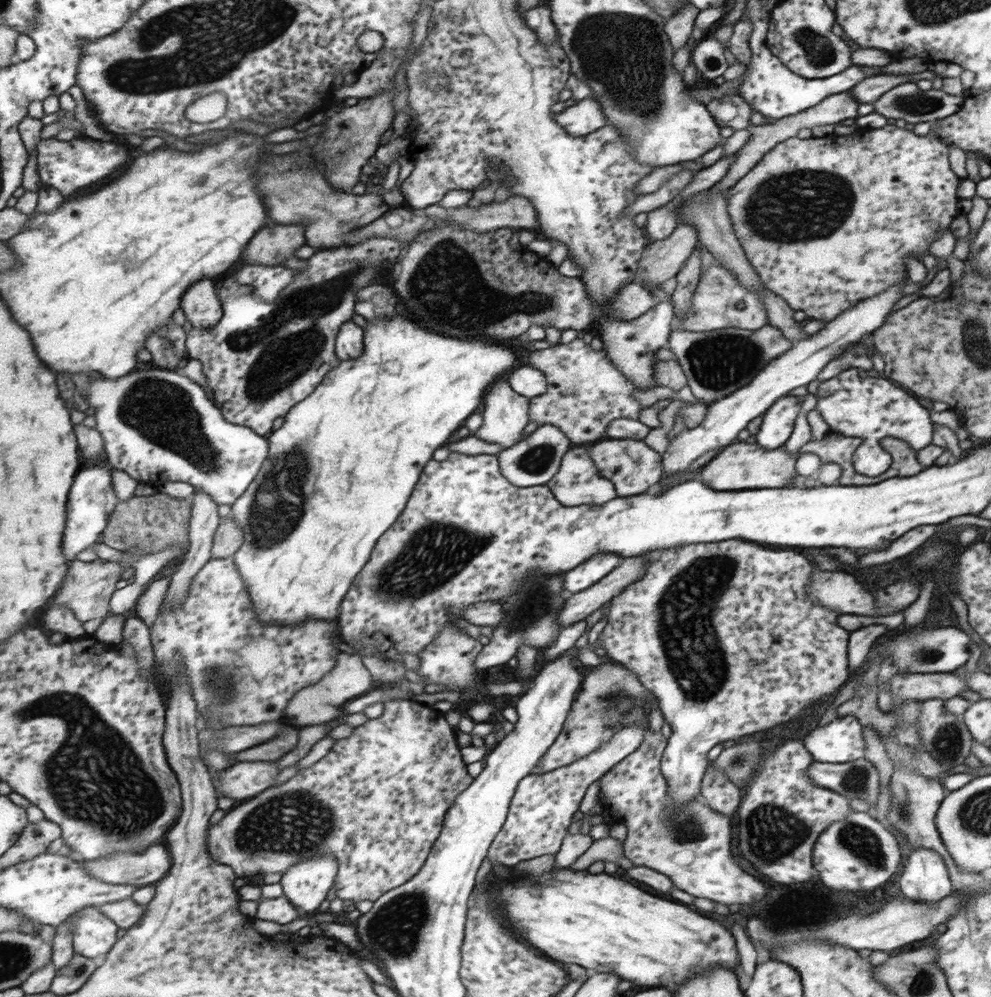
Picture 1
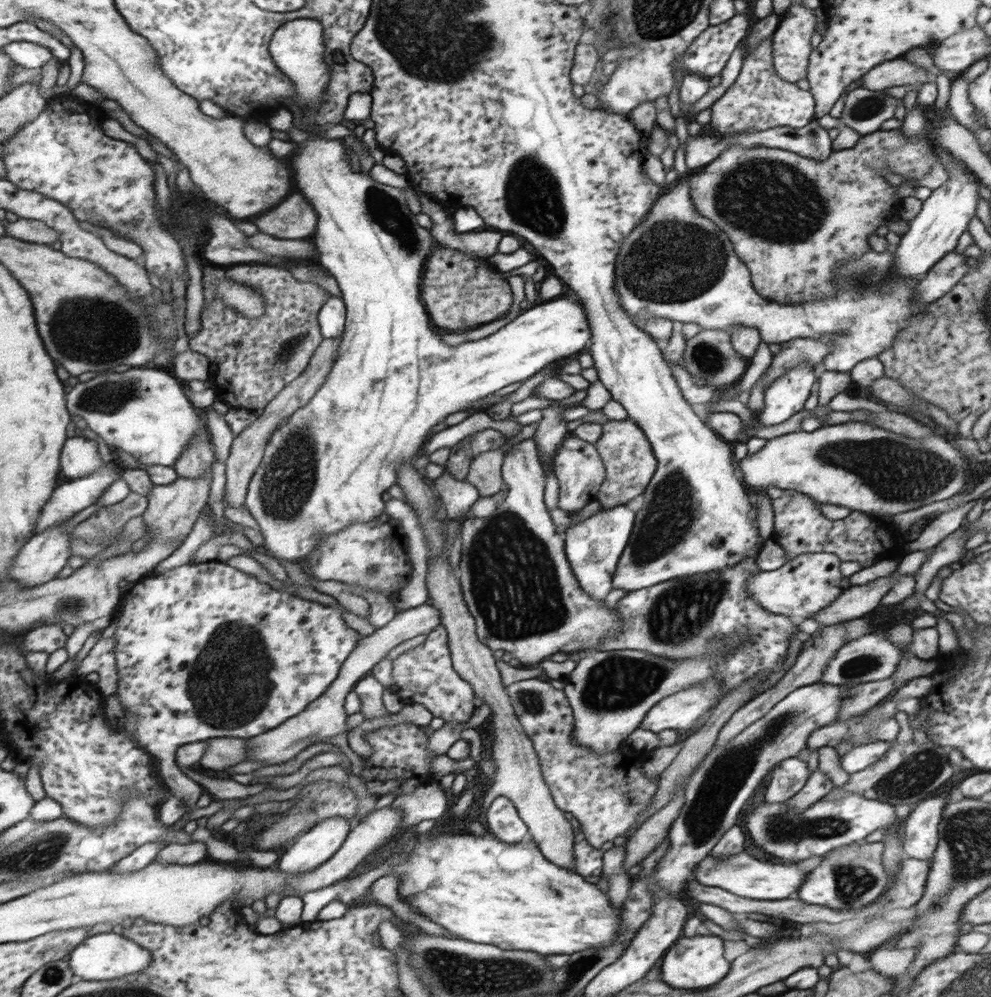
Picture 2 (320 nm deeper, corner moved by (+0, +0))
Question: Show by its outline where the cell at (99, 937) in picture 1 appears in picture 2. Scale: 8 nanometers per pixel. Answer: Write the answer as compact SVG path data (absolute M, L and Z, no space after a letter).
M120 930L97 933L87 937L71 954L69 963L74 973L87 981L117 981L127 976L134 976L152 966L155 956L149 949L133 939L121 934Z

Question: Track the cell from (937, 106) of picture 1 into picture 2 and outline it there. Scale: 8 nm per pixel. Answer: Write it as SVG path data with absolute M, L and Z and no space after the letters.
M861 86L856 87L846 93L845 98L843 98L841 121L839 123L841 126L848 126L851 130L860 134L875 132L879 129L881 122L893 118L893 112L899 100L901 98L891 97L887 93L883 93L882 90L874 91Z

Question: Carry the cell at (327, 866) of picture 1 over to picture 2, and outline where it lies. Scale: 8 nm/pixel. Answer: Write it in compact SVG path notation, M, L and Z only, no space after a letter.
M329 818L319 822L282 851L278 866L291 874L315 870L336 854L350 833L351 824L347 818Z

